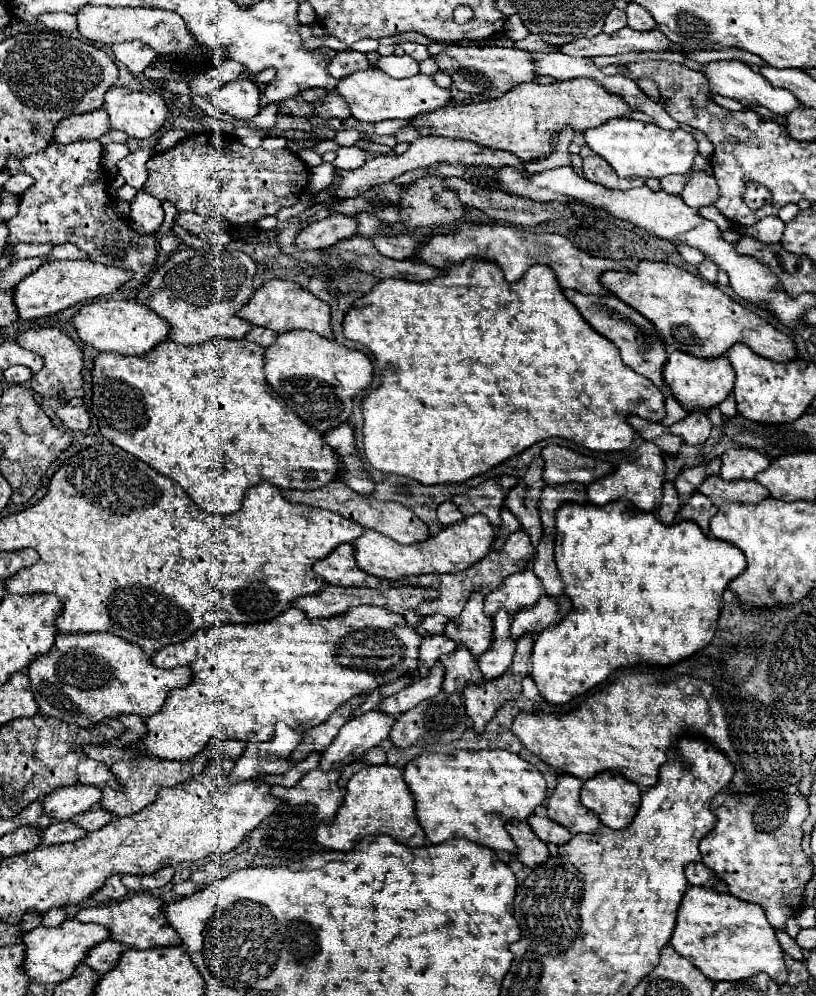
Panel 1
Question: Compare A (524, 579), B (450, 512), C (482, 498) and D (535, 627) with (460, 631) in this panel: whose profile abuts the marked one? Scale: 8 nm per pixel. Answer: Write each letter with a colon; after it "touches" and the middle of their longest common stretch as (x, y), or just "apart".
A: touches (483, 608)
B: apart
C: apart
D: apart

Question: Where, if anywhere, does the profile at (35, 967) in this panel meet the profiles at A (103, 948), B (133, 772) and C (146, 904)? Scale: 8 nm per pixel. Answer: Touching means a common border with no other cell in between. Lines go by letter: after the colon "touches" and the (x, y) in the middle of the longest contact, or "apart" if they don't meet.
A: touches (92, 947)
B: apart
C: touches (94, 923)

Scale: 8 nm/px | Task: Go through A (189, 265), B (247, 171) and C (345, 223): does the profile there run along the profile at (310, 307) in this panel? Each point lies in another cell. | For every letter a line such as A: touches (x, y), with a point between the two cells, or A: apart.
A: touches (241, 307)
B: apart
C: apart

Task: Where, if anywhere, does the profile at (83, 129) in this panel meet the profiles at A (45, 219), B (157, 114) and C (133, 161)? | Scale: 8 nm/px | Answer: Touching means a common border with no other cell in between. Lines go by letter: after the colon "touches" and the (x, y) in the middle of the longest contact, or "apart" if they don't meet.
A: touches (75, 141)
B: touches (108, 117)
C: apart

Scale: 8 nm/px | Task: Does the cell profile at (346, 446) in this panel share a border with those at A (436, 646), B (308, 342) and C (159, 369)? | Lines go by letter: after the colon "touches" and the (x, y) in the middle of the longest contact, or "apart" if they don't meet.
A: apart
B: touches (332, 428)
C: touches (329, 445)

